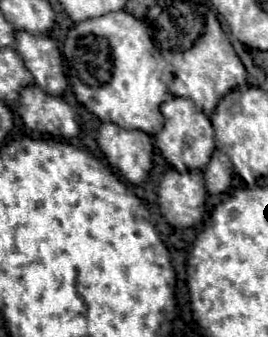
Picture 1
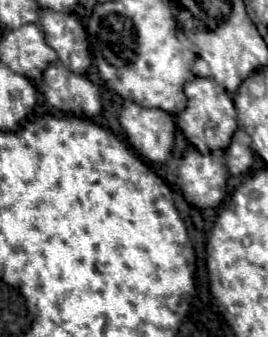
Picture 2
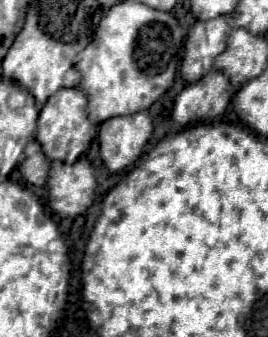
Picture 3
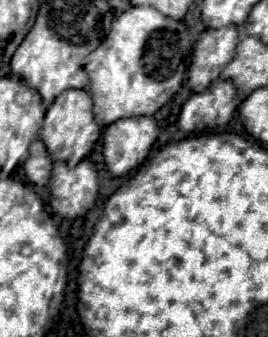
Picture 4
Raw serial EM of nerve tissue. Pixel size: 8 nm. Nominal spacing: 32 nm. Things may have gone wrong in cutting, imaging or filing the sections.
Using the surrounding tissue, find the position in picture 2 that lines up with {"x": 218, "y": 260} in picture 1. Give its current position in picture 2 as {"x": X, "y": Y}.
{"x": 237, "y": 240}

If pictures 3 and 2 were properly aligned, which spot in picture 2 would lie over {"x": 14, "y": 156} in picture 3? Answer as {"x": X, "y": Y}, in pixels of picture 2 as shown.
{"x": 259, "y": 145}

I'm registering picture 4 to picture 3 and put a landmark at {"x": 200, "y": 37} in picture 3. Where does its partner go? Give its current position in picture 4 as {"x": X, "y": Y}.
{"x": 210, "y": 44}

